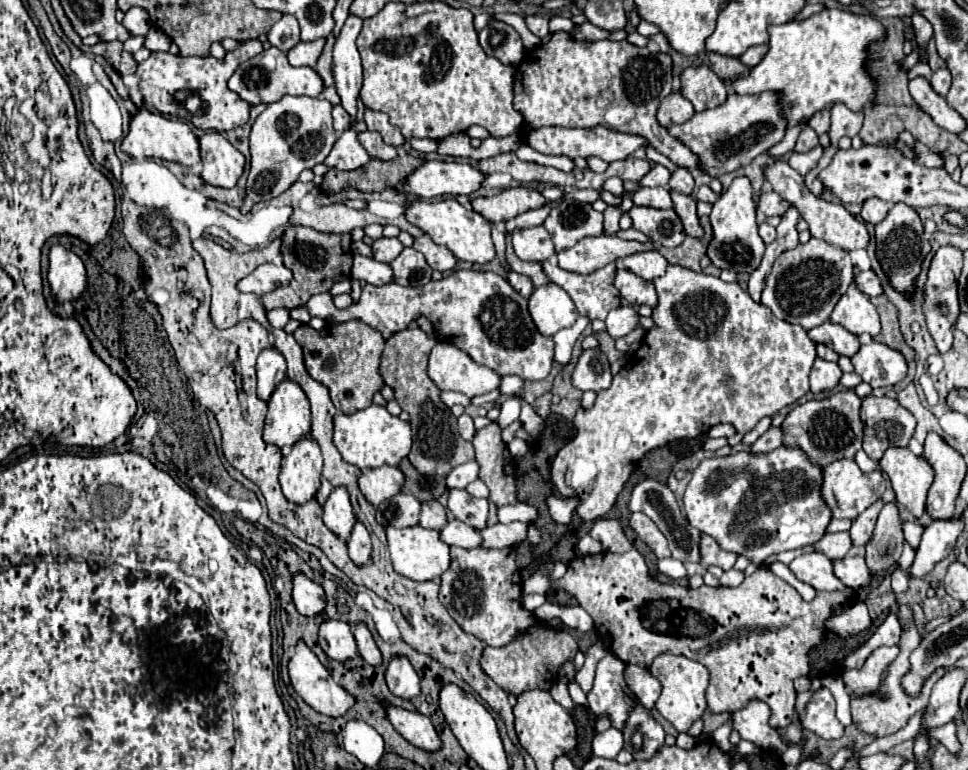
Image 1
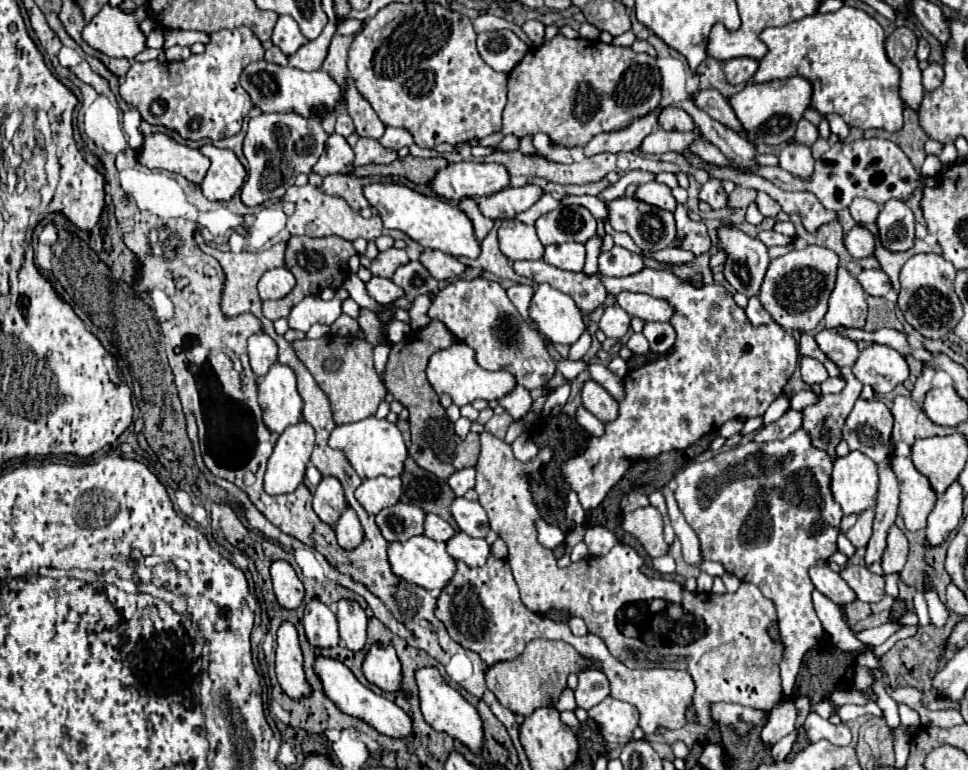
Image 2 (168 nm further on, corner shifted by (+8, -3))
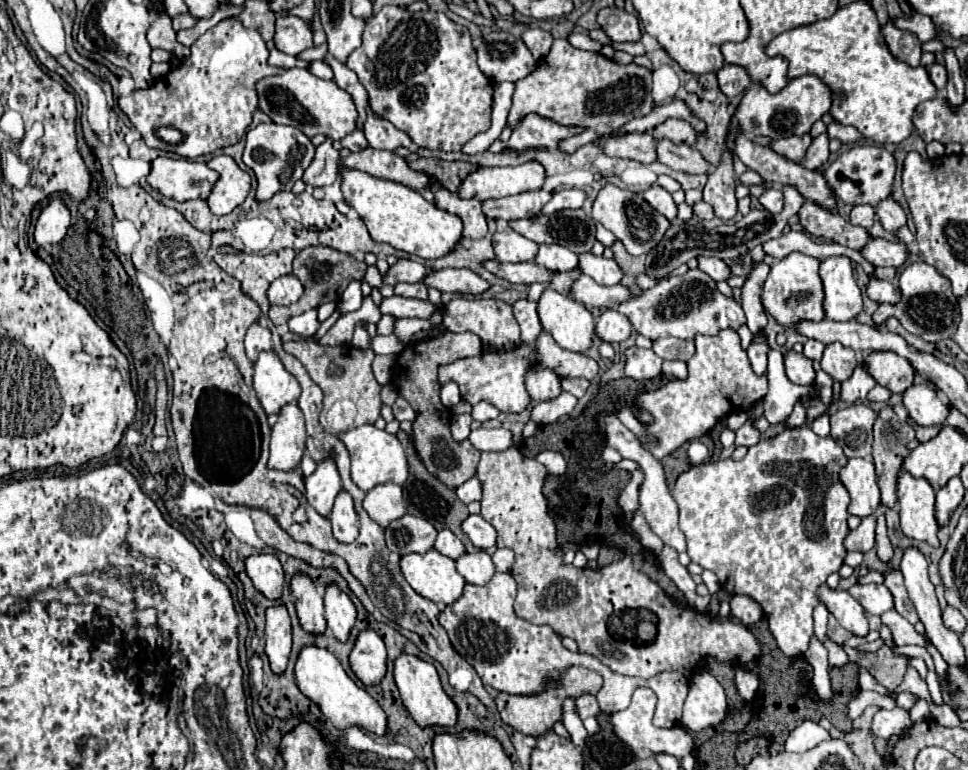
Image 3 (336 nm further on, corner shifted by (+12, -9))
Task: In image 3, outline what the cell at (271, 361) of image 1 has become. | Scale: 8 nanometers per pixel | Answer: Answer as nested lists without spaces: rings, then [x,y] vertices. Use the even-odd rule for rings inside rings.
[[[252,323],[246,333],[246,355],[250,361],[258,359],[260,351],[272,349],[272,333],[268,327],[262,327],[260,323]]]

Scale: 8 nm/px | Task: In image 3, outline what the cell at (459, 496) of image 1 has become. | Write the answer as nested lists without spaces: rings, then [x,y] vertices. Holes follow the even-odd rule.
[[[470,515],[462,523],[462,531],[480,549],[490,549],[496,545],[496,529],[482,515]]]

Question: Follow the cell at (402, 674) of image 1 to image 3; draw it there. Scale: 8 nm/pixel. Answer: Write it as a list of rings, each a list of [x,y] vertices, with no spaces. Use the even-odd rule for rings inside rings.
[[[370,629],[360,631],[348,661],[350,669],[364,685],[378,685],[386,673],[386,647],[382,637]]]

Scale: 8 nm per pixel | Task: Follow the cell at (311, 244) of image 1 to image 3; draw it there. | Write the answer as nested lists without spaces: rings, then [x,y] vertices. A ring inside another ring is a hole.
[[[308,247],[308,249],[302,249],[294,259],[294,275],[302,281],[306,291],[304,291],[304,295],[300,297],[298,303],[292,303],[288,307],[270,309],[272,323],[278,327],[282,323],[288,323],[290,317],[306,313],[310,309],[316,309],[318,305],[322,305],[326,301],[338,303],[340,297],[342,297],[342,291],[348,287],[348,283],[350,281],[362,281],[366,269],[368,269],[366,263],[356,261],[352,255],[342,255],[342,251],[334,251],[332,247]]]

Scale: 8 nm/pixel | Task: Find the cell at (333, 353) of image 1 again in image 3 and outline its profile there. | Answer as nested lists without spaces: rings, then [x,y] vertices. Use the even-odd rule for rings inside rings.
[[[284,343],[284,349],[292,353],[296,359],[302,361],[306,371],[310,373],[312,381],[320,385],[324,391],[324,409],[320,413],[320,423],[324,425],[324,431],[330,435],[340,435],[342,431],[354,429],[364,423],[376,423],[380,417],[380,389],[382,385],[372,375],[372,349],[358,349],[352,345],[340,345],[336,349],[330,349],[328,355],[326,347],[320,343]]]

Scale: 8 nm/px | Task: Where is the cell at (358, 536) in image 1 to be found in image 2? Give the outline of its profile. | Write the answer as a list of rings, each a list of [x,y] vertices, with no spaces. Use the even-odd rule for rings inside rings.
[[[346,507],[340,521],[336,523],[334,531],[336,531],[336,537],[338,537],[338,545],[346,551],[356,549],[362,543],[362,537],[364,537],[362,525],[360,525],[354,509],[350,509],[350,507]]]

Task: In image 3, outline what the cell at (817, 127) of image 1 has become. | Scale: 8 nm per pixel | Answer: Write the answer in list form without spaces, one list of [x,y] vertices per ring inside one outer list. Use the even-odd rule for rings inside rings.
[[[806,133],[806,135],[794,135],[794,137],[786,137],[786,139],[774,139],[768,147],[772,151],[776,151],[778,155],[786,157],[788,161],[796,161],[800,163],[806,155],[806,149],[810,147],[812,143],[812,137]]]

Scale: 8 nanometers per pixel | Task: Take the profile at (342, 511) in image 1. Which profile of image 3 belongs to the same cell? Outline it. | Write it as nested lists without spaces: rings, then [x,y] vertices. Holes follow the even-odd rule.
[[[326,457],[326,459],[318,461],[316,471],[312,475],[304,477],[304,485],[306,485],[308,503],[320,515],[328,515],[332,505],[334,505],[338,491],[342,489],[342,479],[338,475],[334,459]]]

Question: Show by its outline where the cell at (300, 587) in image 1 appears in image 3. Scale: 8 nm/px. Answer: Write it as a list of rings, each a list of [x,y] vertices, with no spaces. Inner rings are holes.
[[[260,553],[250,555],[244,559],[246,573],[252,579],[254,587],[266,595],[268,599],[278,599],[282,595],[284,585],[284,571],[276,555],[272,553]]]

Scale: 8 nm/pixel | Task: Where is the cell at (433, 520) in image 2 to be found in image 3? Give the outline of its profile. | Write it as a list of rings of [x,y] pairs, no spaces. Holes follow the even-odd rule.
[[[444,529],[444,531],[438,533],[434,549],[440,551],[442,555],[450,557],[450,559],[460,559],[466,553],[466,547],[462,545],[462,541],[452,531],[448,531],[448,529]]]

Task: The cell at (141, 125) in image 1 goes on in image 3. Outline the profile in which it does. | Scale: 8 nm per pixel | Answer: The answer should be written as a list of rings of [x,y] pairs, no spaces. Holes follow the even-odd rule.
[[[158,157],[148,175],[148,185],[152,189],[176,201],[208,199],[216,181],[218,173],[206,163],[170,157]]]

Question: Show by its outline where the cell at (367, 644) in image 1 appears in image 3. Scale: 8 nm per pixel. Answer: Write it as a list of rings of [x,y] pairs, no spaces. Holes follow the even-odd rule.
[[[336,583],[326,585],[324,593],[324,617],[328,623],[328,629],[338,641],[346,641],[350,635],[350,629],[356,621],[356,607],[352,599],[338,589]]]

